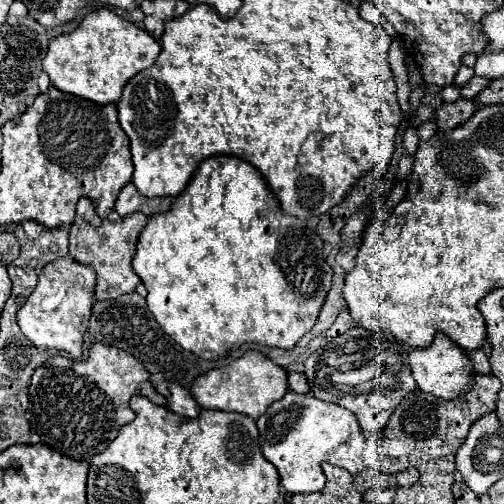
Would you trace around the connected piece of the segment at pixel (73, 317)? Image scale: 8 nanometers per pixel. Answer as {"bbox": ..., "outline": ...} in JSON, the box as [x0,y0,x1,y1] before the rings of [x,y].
{"bbox":[18,257,96,357],"outline":[[[58,257],[44,265],[38,285],[32,297],[18,309],[18,327],[32,341],[32,345],[42,349],[66,351],[72,357],[82,355],[82,337],[88,329],[90,311],[94,303],[96,273],[88,265],[80,265],[72,257]]]}

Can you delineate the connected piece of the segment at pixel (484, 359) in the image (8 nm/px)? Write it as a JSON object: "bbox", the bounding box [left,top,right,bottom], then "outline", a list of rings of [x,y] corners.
{"bbox":[466,347,490,373],"outline":[[[480,347],[480,349],[476,349],[476,351],[466,351],[468,359],[470,359],[472,365],[474,365],[474,371],[478,371],[478,373],[490,373],[488,351],[490,351],[490,349],[486,349],[486,347]]]}

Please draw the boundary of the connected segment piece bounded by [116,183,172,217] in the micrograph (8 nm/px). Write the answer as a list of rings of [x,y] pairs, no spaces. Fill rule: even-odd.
[[[132,183],[124,185],[120,195],[118,195],[118,201],[116,201],[116,211],[120,217],[124,215],[130,215],[134,211],[142,211],[144,215],[154,215],[154,213],[160,213],[160,211],[166,211],[172,203],[172,197],[144,197],[136,191],[136,187]]]

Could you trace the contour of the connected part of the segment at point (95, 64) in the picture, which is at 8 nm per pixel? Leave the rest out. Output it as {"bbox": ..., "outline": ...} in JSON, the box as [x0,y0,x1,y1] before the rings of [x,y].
{"bbox":[42,7,160,105],"outline":[[[100,7],[90,11],[72,33],[58,35],[48,43],[48,53],[42,69],[48,73],[54,87],[76,97],[106,105],[120,99],[124,81],[134,77],[140,69],[152,65],[160,53],[160,43],[146,29],[122,19],[114,11]]]}

